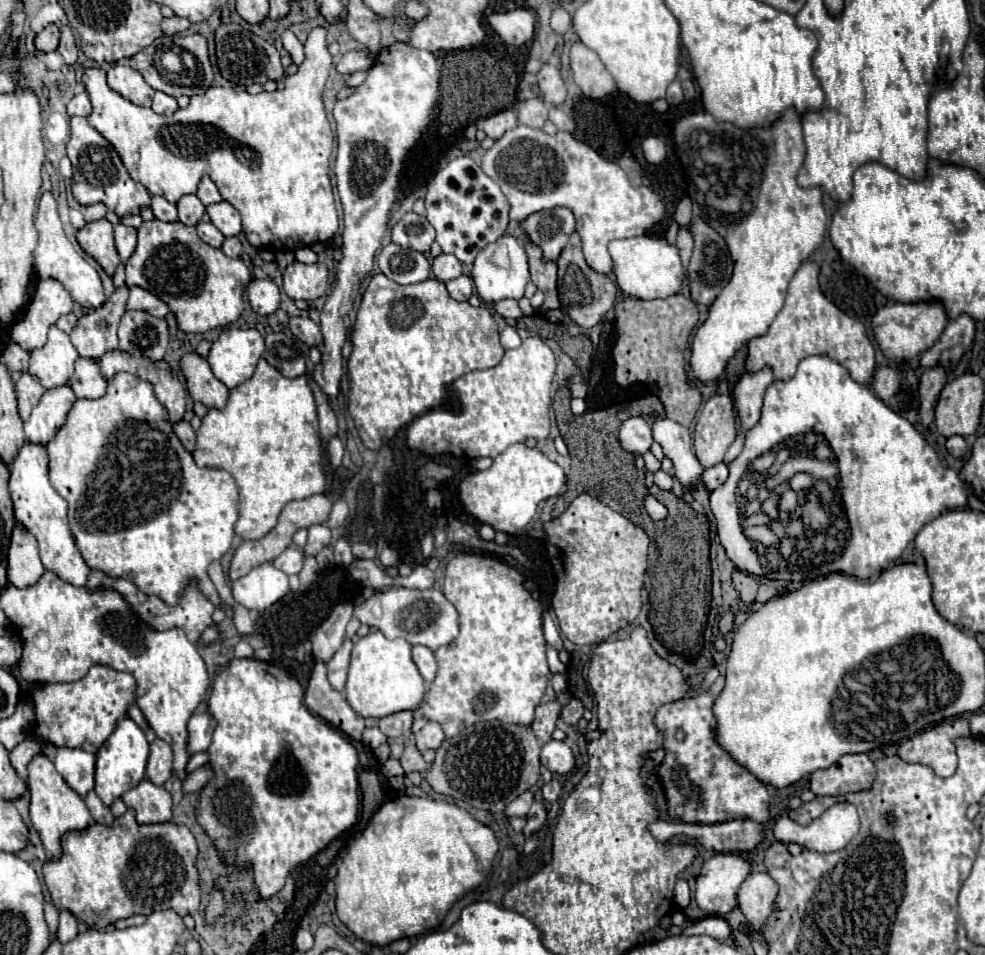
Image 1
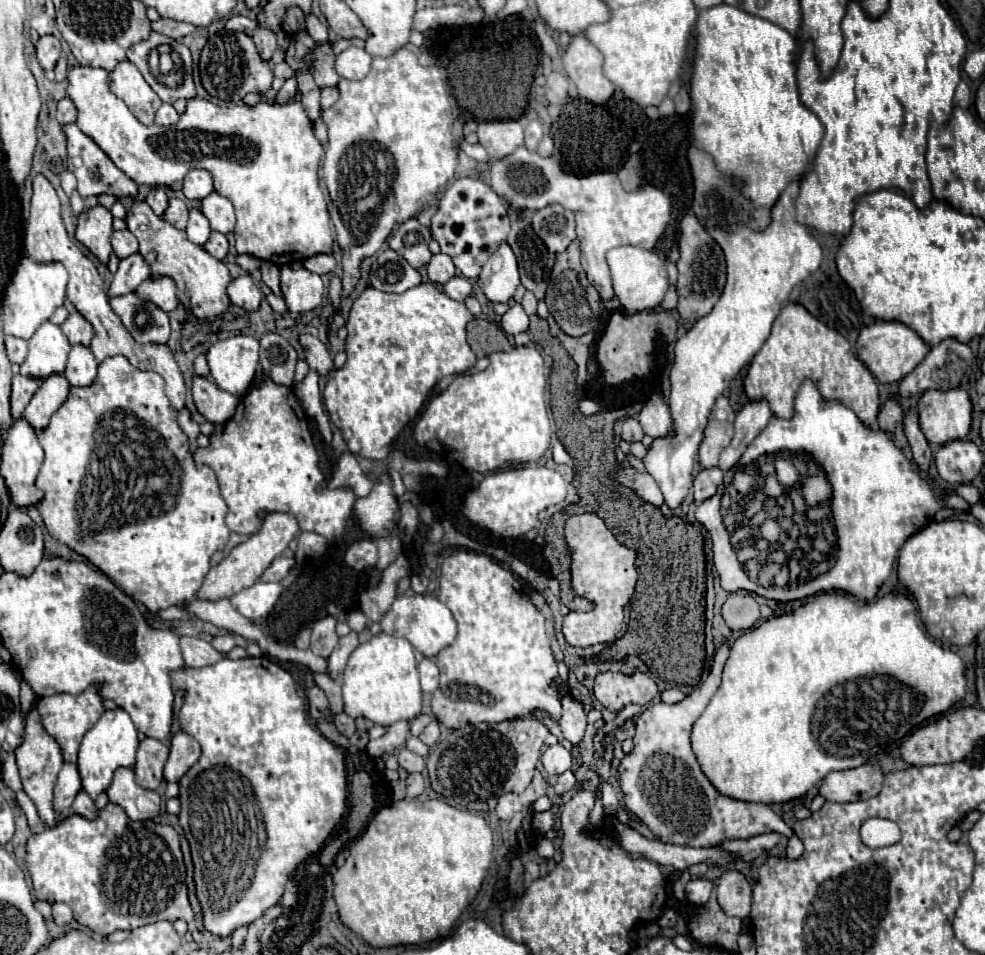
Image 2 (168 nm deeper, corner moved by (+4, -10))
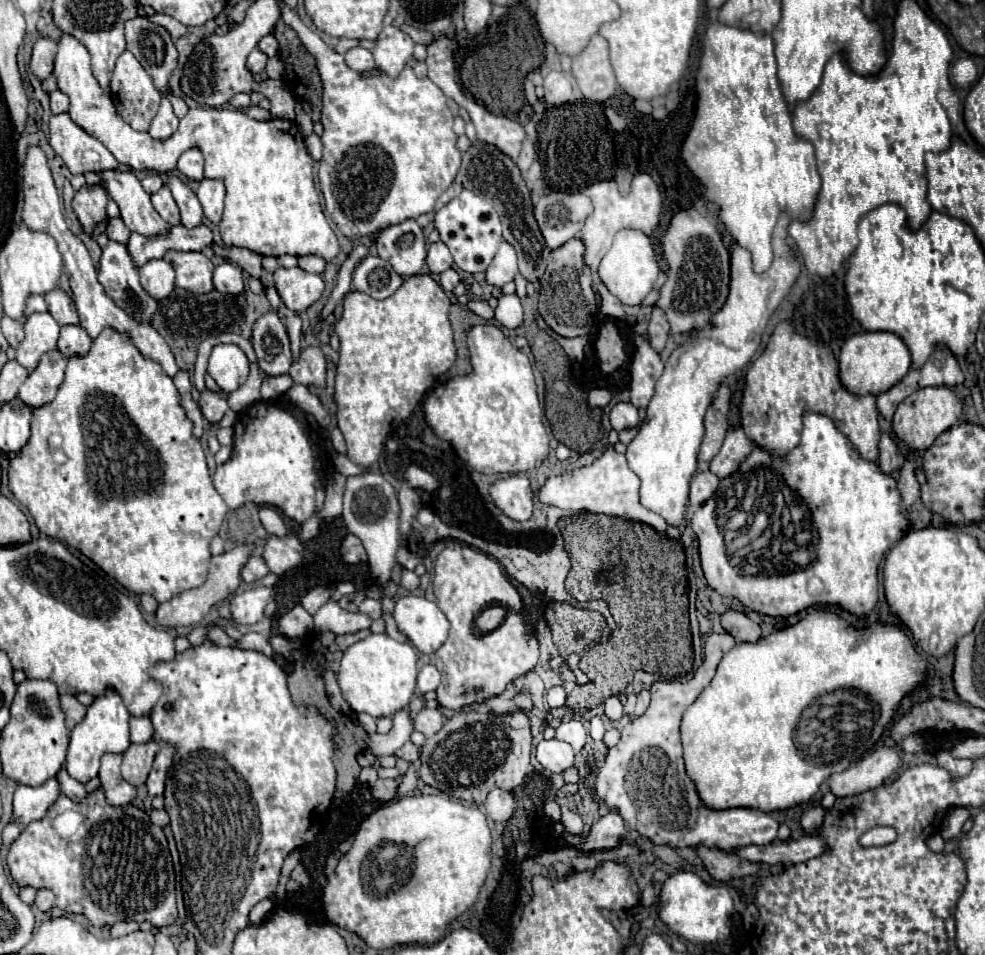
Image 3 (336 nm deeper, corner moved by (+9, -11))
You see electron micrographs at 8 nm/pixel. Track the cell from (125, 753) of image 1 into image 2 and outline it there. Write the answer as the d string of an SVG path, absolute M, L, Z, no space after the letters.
M113 709L113 711L105 711L99 717L99 721L85 733L81 747L79 747L79 759L77 759L81 785L89 793L91 799L95 799L101 791L107 791L113 771L117 767L131 767L135 763L137 747L139 747L137 729L127 711Z

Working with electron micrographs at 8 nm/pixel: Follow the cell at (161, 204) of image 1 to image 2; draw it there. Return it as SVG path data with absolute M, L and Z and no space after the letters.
M153 187L153 189L149 191L149 195L147 195L145 201L151 205L151 209L153 209L157 215L163 215L163 213L165 213L165 207L167 207L167 203L169 203L169 193L167 193L165 187Z

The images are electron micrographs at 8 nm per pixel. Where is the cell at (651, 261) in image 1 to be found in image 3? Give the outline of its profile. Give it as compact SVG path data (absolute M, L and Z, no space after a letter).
M620 230L614 236L614 244L612 248L606 252L606 256L600 262L598 274L602 278L602 282L608 286L608 290L626 306L640 306L644 302L644 298L648 296L648 292L652 290L660 268L658 268L658 260L654 256L654 248L650 244L650 238L644 236L638 230Z

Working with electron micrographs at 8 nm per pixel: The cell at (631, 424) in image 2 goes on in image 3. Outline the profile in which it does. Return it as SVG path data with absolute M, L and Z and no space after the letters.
M616 404L610 412L610 422L616 432L638 426L638 410L632 404Z

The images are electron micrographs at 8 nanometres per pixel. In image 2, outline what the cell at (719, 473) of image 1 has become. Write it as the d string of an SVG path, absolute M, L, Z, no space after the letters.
M711 467L711 469L701 469L695 477L693 489L695 489L695 503L701 503L709 497L713 497L719 489L719 485L723 483L723 471L719 467Z

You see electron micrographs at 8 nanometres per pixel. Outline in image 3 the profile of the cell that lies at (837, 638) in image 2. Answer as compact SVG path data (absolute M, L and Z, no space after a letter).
M812 608L800 622L794 626L774 630L768 636L762 636L756 644L738 642L718 664L716 676L710 682L710 686L700 694L700 698L684 712L682 718L682 744L684 744L684 760L686 760L686 772L694 780L698 794L702 802L708 808L724 810L724 808L758 808L762 812L774 812L784 810L802 802L808 802L820 788L820 784L834 772L842 772L848 766L852 766L856 760L872 752L872 746L880 742L884 730L890 726L896 708L900 706L902 698L912 694L918 686L926 684L926 678L930 676L930 666L926 658L918 654L914 648L914 642L910 640L906 628L892 622L874 622L872 626L866 626L858 630L848 620L838 616L836 612Z

